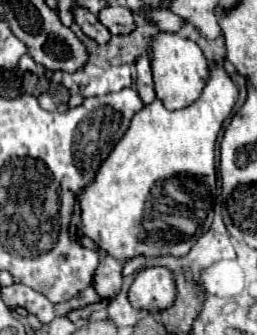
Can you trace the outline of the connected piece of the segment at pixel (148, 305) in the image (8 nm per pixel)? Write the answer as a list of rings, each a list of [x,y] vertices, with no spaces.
[[[144,268],[136,274],[130,290],[130,304],[138,310],[166,310],[174,304],[174,274],[168,268]]]

